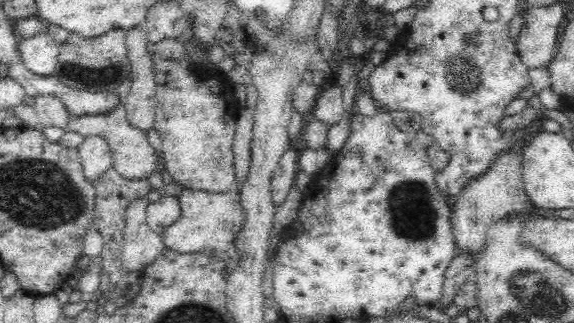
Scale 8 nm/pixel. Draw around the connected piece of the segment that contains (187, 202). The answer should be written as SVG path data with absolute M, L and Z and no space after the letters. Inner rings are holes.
M187 188L177 196L177 200L181 214L173 224L159 234L165 249L177 251L186 256L215 253L223 257L223 252L228 254L229 259L237 256L238 252L233 242L244 221L238 190L217 194Z

